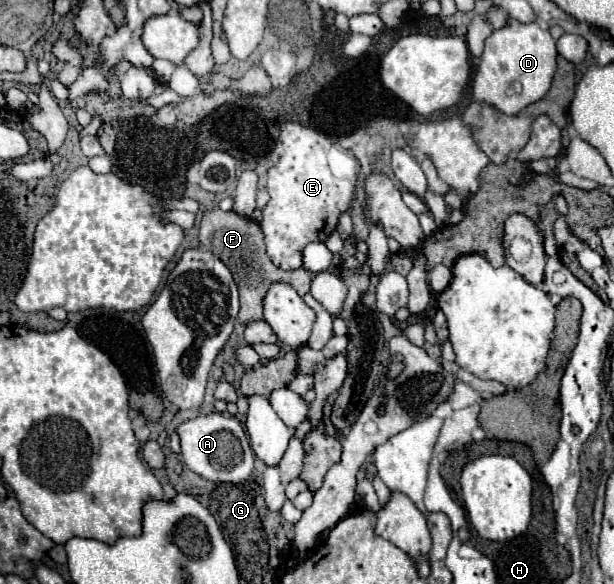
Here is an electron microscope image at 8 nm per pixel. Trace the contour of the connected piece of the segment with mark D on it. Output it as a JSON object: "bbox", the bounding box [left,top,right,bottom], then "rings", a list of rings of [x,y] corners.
{"bbox":[470,20,556,116],"rings":[[[512,20],[508,26],[494,30],[486,40],[482,62],[470,86],[470,100],[488,104],[508,116],[518,114],[550,90],[556,72],[556,56],[556,40],[544,26],[538,22],[520,24]]]}

